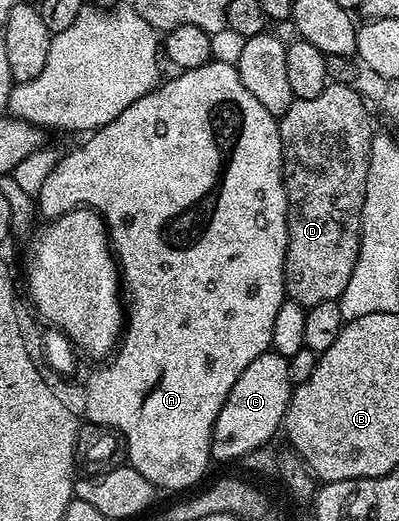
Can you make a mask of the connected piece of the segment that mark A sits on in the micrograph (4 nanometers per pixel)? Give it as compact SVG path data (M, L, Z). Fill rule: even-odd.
M211 59L200 67L181 70L181 72L174 76L178 77L172 78L171 81L163 80L157 88L154 88L142 98L136 99L130 107L120 112L120 115L118 115L116 119L112 119L106 126L100 126L93 130L93 132L85 138L87 141L84 142L83 145L76 146L71 153L63 152L61 156L59 156L56 167L52 167L52 175L48 175L48 179L44 179L44 187L40 187L40 191L36 194L37 212L39 209L39 211L46 216L46 219L61 217L62 214L68 211L85 207L87 209L93 209L95 213L98 213L106 224L106 231L110 238L110 247L120 266L120 277L124 282L125 292L128 294L128 316L124 321L124 332L119 340L118 348L114 350L109 360L103 364L107 365L104 366L103 369L96 370L95 373L91 375L90 382L86 385L85 420L91 425L106 425L108 428L116 430L118 434L122 436L125 444L130 468L140 471L140 475L144 475L144 479L148 479L150 484L158 491L162 491L162 489L193 490L195 488L193 485L205 475L206 468L212 465L210 440L212 439L214 424L216 423L216 415L220 415L220 407L224 407L224 399L228 399L228 391L232 391L232 383L236 383L236 379L240 379L240 374L244 372L244 367L248 367L248 363L252 363L252 359L256 359L261 353L271 352L272 326L276 319L276 311L280 311L282 302L287 300L286 240L288 239L288 227L286 226L286 188L284 187L284 175L282 174L282 144L280 143L280 131L278 130L279 118L272 116L271 113L248 92L248 87L244 87L244 83L240 83L237 68L228 63Z

